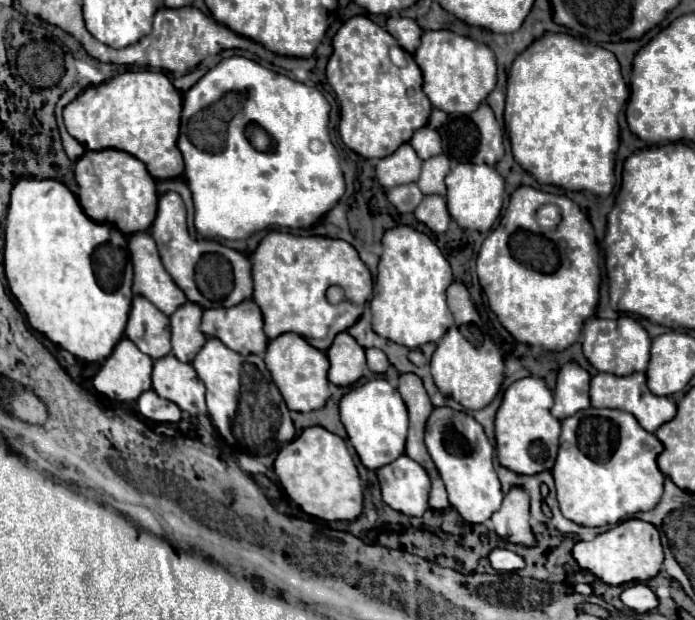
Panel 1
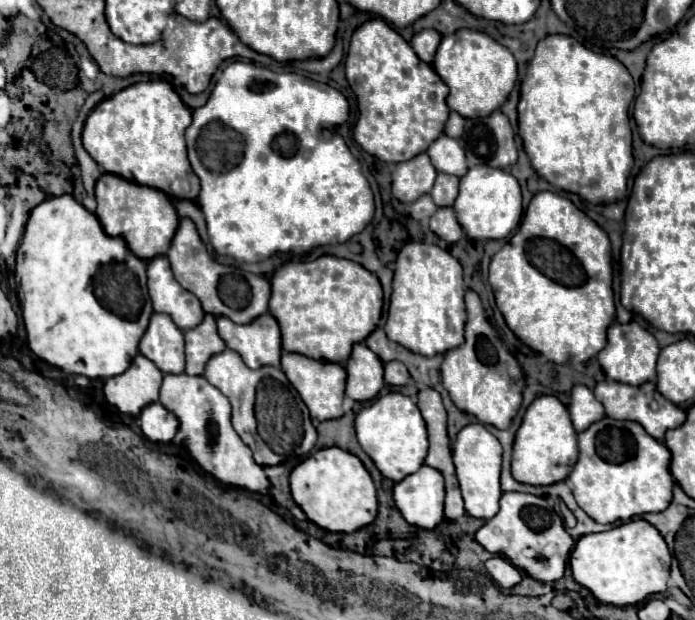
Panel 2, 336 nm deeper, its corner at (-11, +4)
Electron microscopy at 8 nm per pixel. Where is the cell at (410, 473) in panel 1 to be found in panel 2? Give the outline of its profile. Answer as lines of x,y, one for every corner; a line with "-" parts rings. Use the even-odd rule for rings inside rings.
421,465
419,471
395,483
393,499
407,523
433,529
444,519
443,475
429,465

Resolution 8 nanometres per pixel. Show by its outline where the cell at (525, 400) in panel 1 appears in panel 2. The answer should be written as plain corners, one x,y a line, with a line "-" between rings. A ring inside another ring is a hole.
539,395
525,411
515,435
511,473
521,483
551,485
563,481
577,459
577,431
571,425
565,405
553,395

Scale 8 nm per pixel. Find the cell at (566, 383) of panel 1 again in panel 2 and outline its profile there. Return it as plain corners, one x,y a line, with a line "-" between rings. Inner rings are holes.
575,385
571,393
569,415
571,415
575,431
585,431
591,423
595,423
595,419
601,419
605,411
589,387

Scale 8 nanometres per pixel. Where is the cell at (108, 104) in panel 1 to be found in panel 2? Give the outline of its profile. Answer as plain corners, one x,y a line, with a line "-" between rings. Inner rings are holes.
141,81
133,83
119,93
103,99
87,117
83,127
83,147
87,153
99,163
105,173
123,175
123,179
131,179
133,183
143,183
149,187
157,187
173,199
191,199
195,201
199,195
199,177
193,173
187,147
185,147
185,129
191,125
191,109
181,101
169,81

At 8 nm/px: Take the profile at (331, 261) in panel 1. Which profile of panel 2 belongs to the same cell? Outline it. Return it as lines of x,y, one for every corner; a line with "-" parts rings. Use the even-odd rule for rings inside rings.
325,255
311,263
285,263
271,275
269,313
281,327
283,349
291,353
343,365
351,347
377,327
381,309
383,289
377,275
355,261

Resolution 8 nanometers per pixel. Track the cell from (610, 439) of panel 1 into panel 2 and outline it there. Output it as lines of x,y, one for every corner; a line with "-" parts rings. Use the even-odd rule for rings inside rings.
603,417
577,435
579,459
569,473
579,507
597,523
629,521
635,515
665,511
671,503
673,477
669,473
671,451
653,439
639,423

